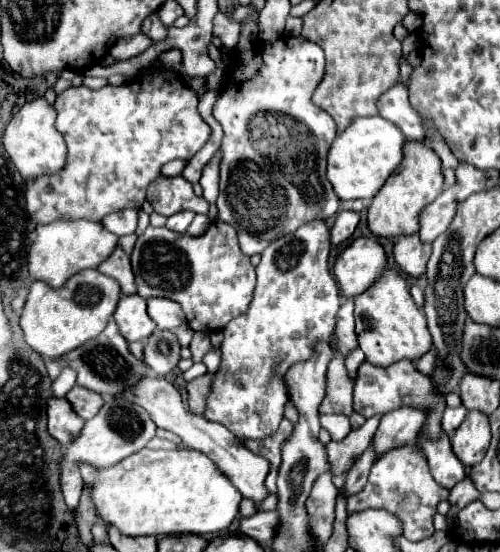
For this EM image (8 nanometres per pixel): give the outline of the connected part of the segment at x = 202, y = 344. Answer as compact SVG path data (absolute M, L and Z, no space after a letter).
M195 333L189 347L191 347L191 353L193 353L193 361L201 361L211 351L209 335L207 333Z

